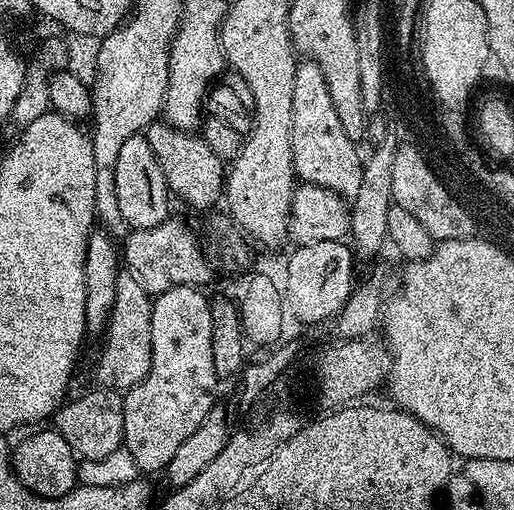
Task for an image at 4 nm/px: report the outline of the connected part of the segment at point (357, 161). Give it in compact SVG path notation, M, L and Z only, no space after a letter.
M300 60L294 72L294 96L290 108L290 128L292 129L292 167L296 170L297 179L301 183L318 184L330 192L350 200L362 185L362 174L365 159L358 151L357 143L346 136L346 128L342 128L342 120L338 120L338 112L334 108L334 100L330 100L330 88L326 88L326 76L322 76L322 68L311 60Z

